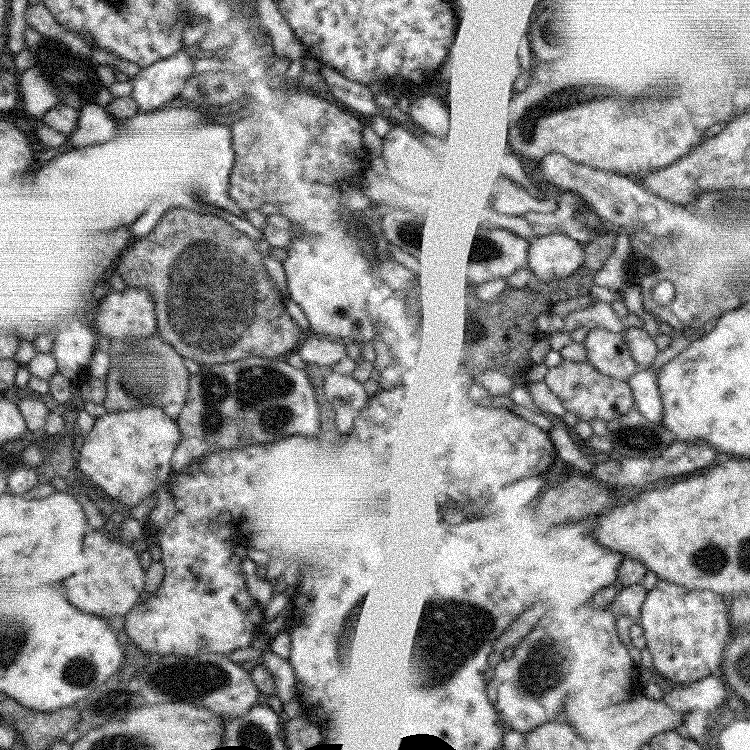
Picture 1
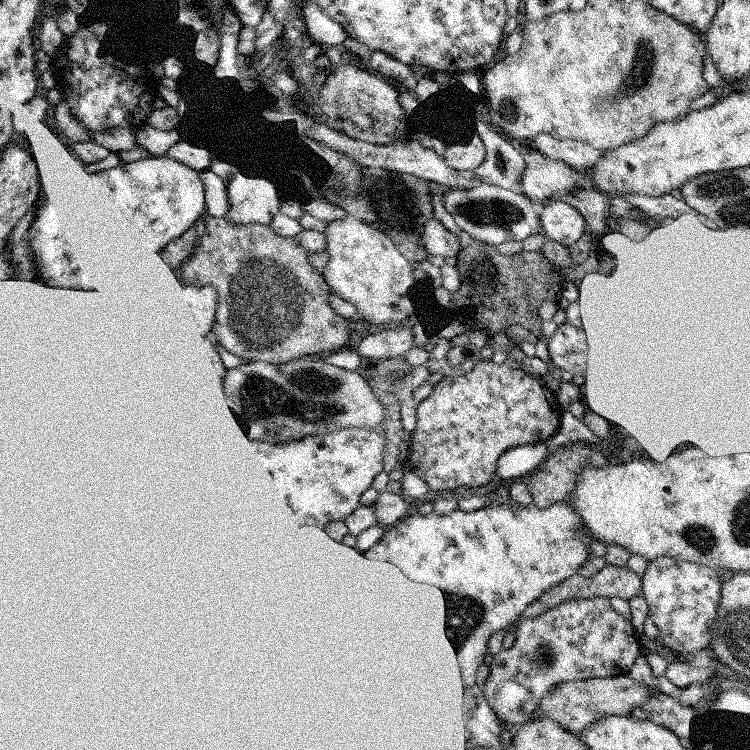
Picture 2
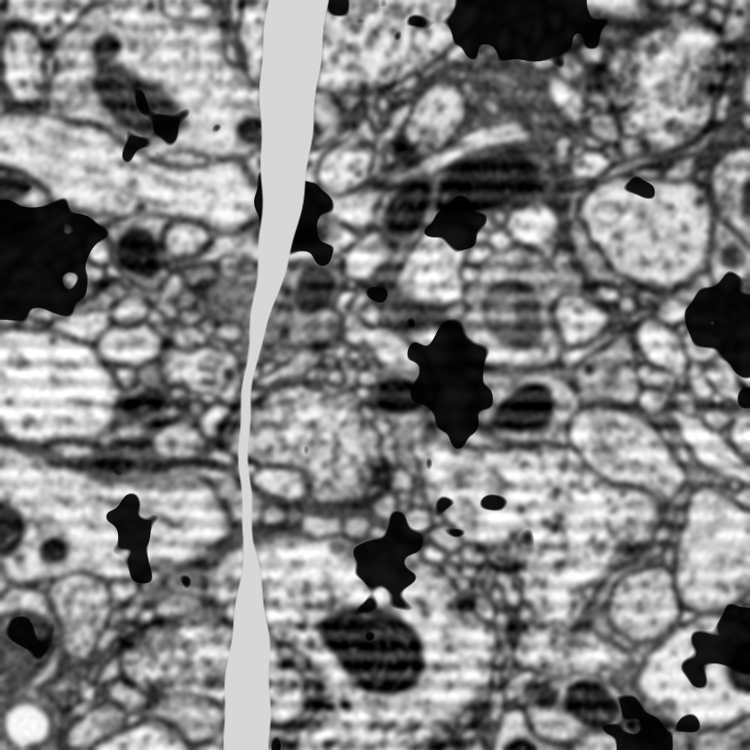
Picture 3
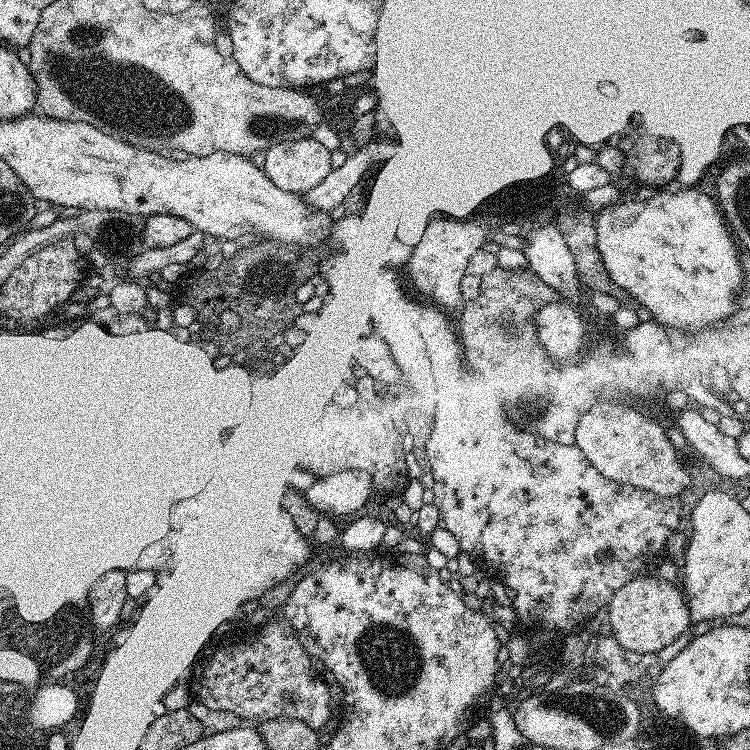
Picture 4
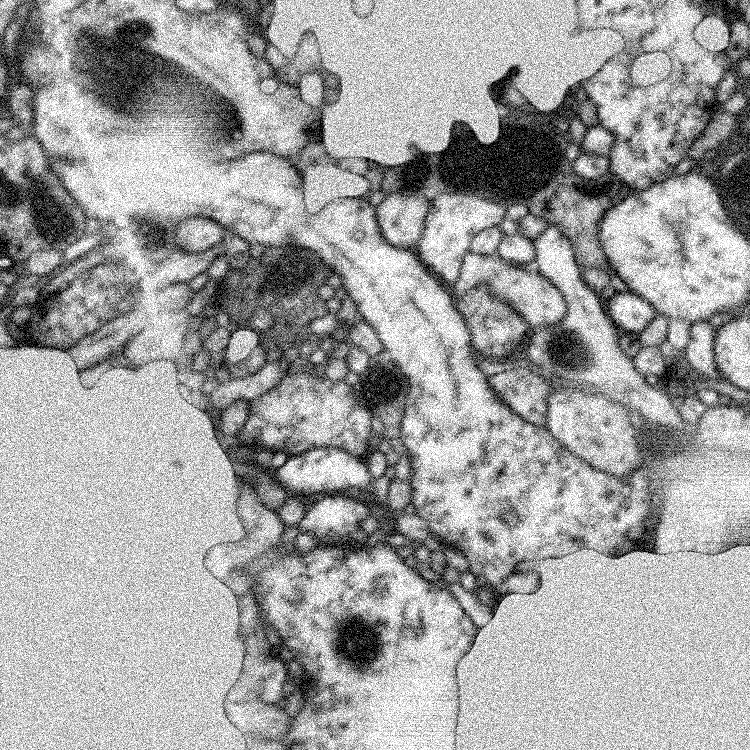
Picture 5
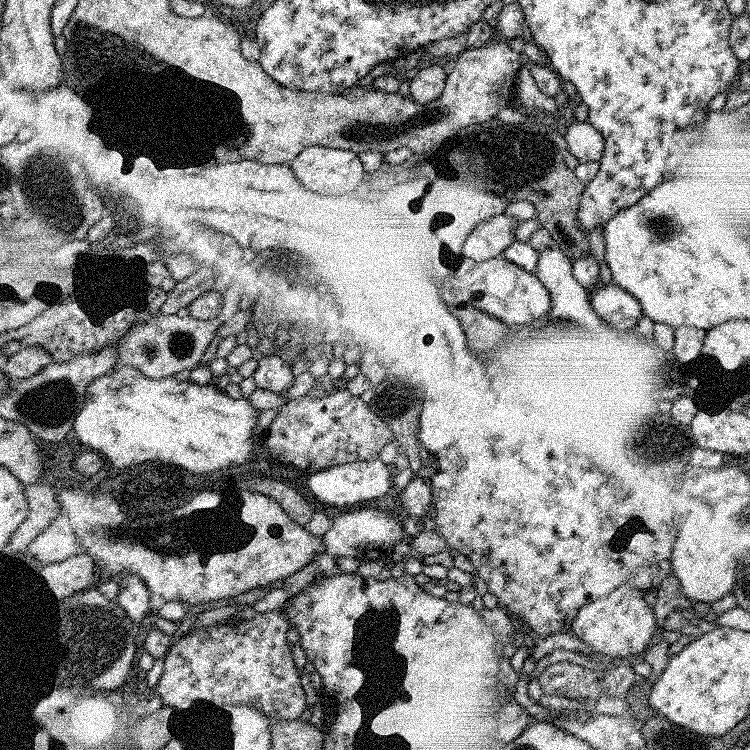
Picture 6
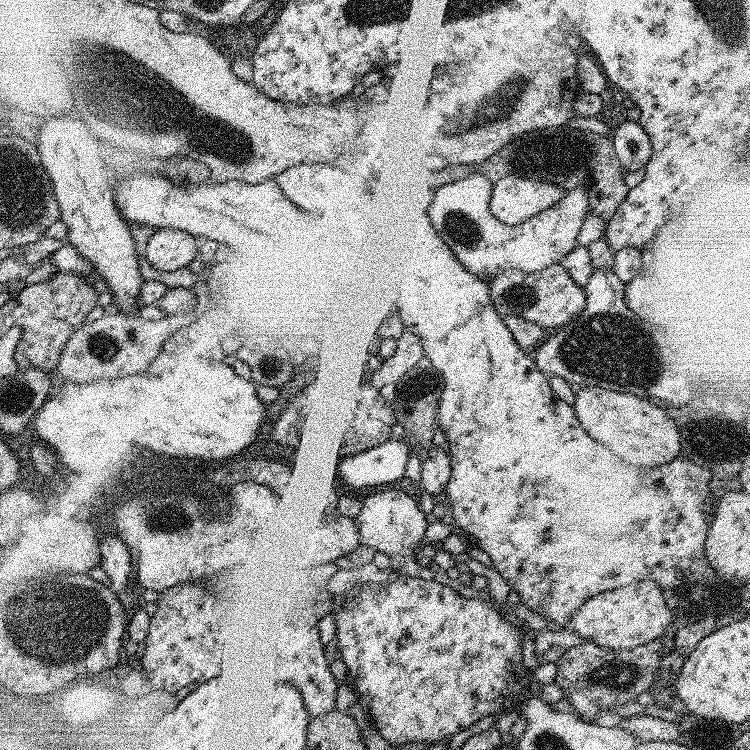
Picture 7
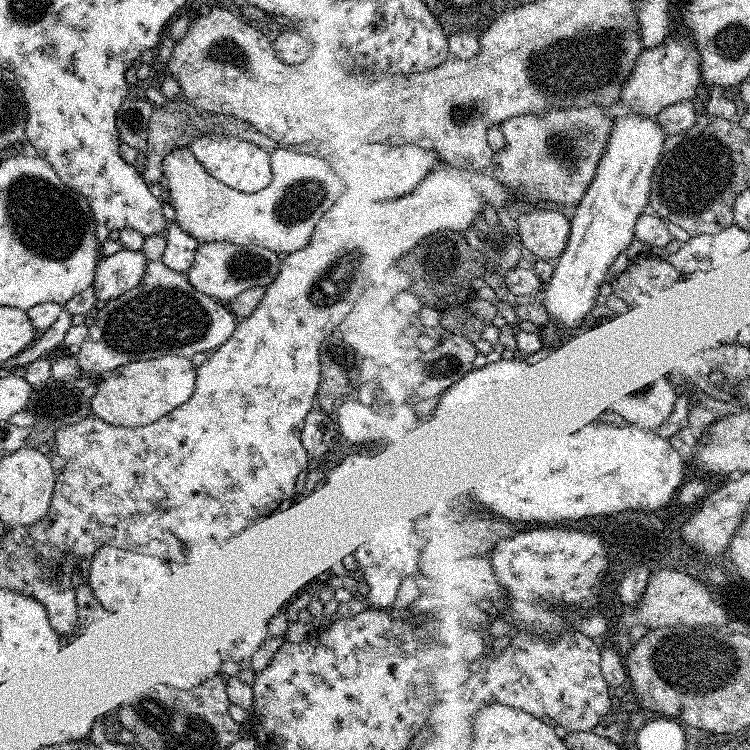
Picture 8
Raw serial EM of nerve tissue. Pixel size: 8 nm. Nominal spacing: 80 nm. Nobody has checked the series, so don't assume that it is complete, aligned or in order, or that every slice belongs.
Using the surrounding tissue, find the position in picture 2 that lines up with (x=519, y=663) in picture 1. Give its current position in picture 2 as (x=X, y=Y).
(x=516, y=656)

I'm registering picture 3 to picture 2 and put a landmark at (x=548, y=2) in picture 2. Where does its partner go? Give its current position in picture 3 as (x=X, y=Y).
(x=197, y=11)

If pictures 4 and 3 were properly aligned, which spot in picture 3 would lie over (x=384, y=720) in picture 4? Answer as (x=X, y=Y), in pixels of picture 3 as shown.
(x=377, y=710)

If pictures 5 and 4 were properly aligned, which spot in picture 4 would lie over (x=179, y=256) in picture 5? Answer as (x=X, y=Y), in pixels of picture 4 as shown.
(x=144, y=254)

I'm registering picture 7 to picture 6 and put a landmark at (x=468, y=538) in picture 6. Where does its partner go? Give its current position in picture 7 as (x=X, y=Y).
(x=477, y=525)

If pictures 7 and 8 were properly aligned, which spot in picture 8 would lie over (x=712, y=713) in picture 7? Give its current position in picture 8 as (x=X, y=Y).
(x=74, y=739)

